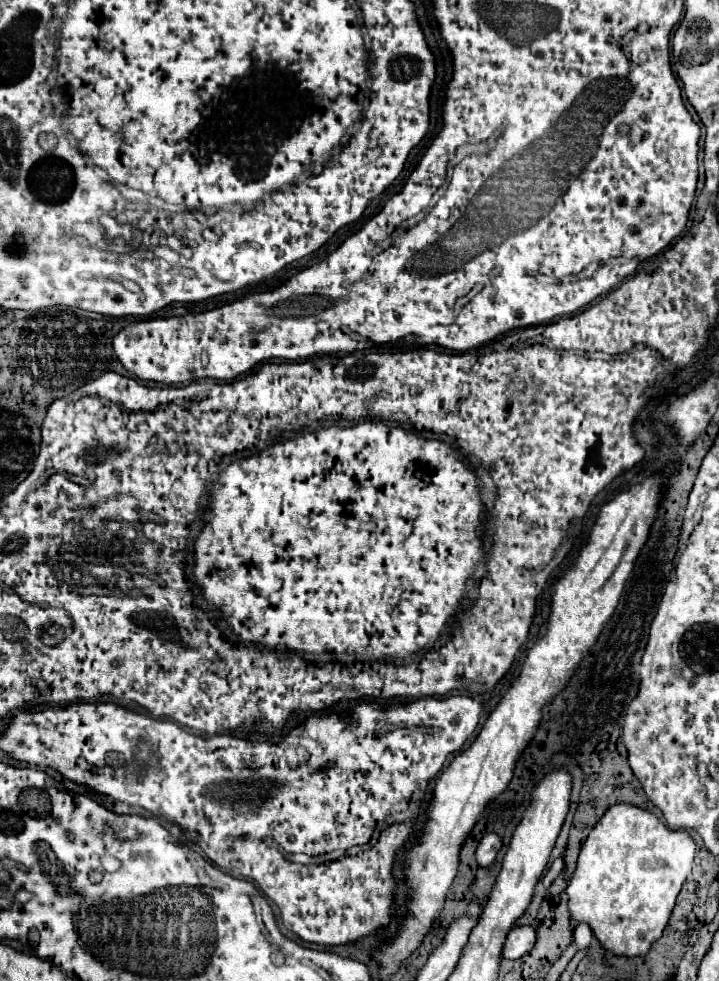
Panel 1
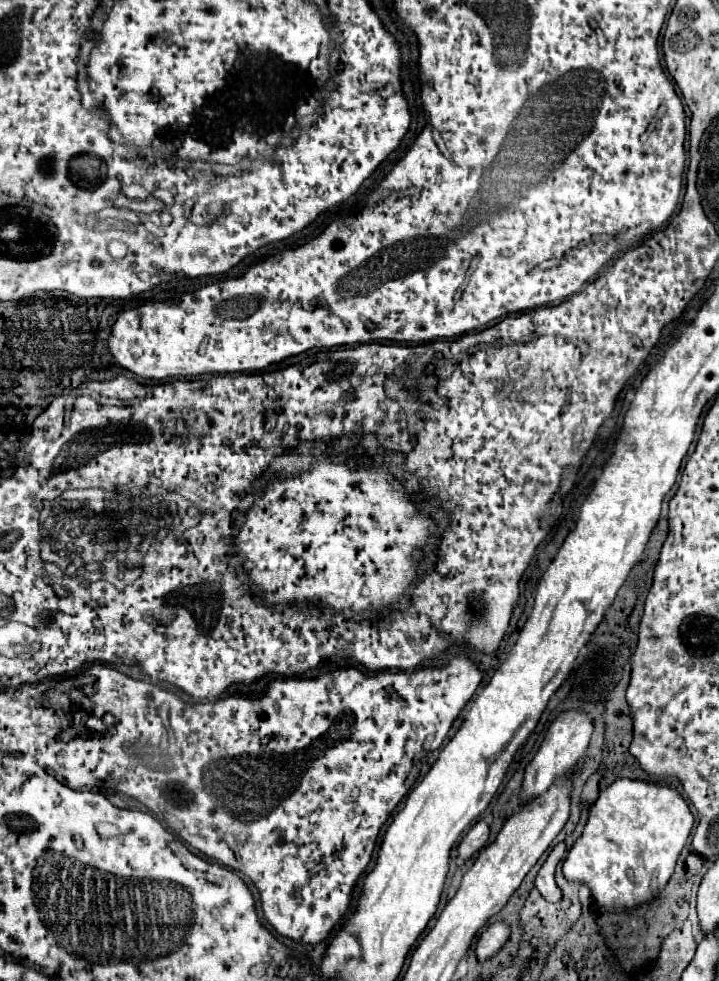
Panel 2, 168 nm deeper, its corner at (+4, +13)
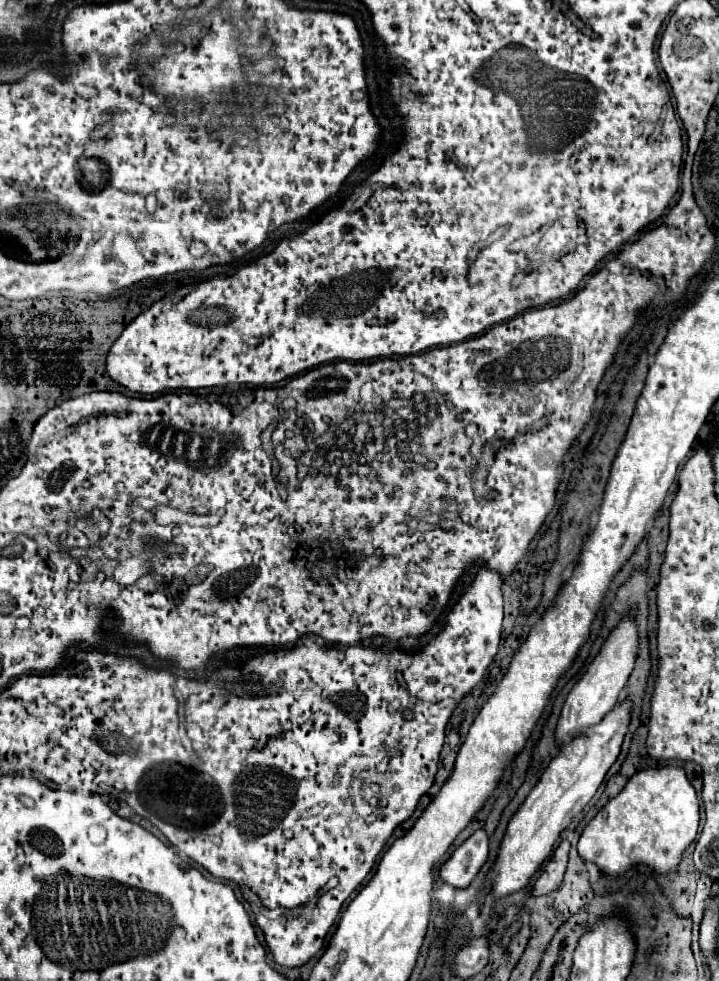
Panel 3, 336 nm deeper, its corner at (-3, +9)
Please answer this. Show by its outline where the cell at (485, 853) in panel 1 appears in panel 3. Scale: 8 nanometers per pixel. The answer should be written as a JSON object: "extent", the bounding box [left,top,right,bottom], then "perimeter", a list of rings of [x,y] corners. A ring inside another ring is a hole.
{"extent":[439,830,489,888],"perimeter":[[[485,830],[473,832],[439,868],[439,876],[443,882],[455,888],[467,888],[473,878],[479,874],[481,866],[489,856],[489,838]]]}

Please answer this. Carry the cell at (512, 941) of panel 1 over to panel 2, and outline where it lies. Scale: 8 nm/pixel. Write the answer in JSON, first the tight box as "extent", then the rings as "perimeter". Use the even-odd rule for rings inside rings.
{"extent":[476,924,510,962],"perimeter":[[[490,924],[484,928],[484,932],[480,934],[478,942],[476,942],[476,954],[478,954],[478,960],[484,962],[486,958],[494,956],[502,946],[504,942],[510,938],[510,928],[506,924]]]}

